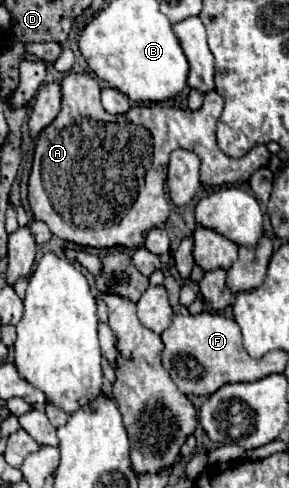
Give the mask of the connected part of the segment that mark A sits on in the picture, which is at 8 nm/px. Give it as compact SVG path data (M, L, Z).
M66 74L60 82L62 86L62 110L60 114L56 116L56 120L46 126L42 130L42 134L38 136L38 142L36 142L36 150L34 150L34 164L32 164L32 172L30 172L30 182L28 182L28 204L30 204L30 210L32 210L32 216L34 220L42 220L48 224L50 232L62 240L68 240L72 244L78 244L78 246L86 246L86 248L112 248L112 246L124 246L124 248L132 248L136 250L142 242L144 242L144 236L148 230L152 228L164 228L164 222L170 214L170 204L165 194L165 183L167 179L167 166L169 163L170 152L176 150L176 148L190 148L194 150L200 158L202 158L202 184L204 186L222 186L222 184L244 184L250 180L250 176L260 168L260 166L266 166L271 158L271 153L266 146L254 146L248 154L240 156L240 158L230 158L226 156L220 148L218 148L218 142L216 142L216 124L218 124L218 118L222 114L222 98L216 94L216 92L208 92L206 98L204 98L204 104L202 108L198 110L188 110L188 108L168 108L168 106L160 106L160 104L152 104L152 106L134 106L128 110L128 114L108 114L102 104L100 104L100 86L94 78L90 78L88 74Z

